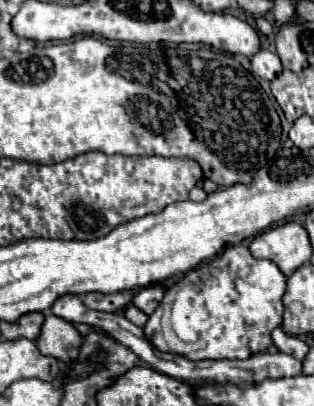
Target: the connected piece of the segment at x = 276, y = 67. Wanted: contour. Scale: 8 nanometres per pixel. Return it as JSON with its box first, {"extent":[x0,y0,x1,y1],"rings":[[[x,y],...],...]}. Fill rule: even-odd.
{"extent":[252,49,282,81],"rings":[[[260,49],[252,59],[252,71],[254,75],[266,79],[266,81],[274,81],[280,73],[282,73],[282,63],[278,59],[276,53],[270,53],[268,49]]]}

